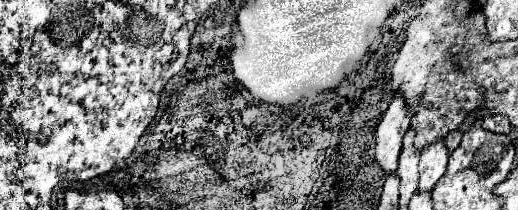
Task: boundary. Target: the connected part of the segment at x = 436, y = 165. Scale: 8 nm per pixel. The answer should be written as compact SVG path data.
M443 140L429 144L427 148L421 150L421 162L419 162L419 190L429 192L433 186L439 182L439 178L447 170L447 160L449 160L449 150Z

